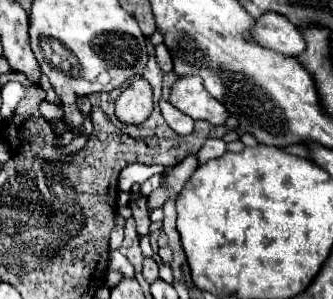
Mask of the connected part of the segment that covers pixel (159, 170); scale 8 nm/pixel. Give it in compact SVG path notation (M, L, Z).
M131 164L127 166L121 176L119 176L119 190L121 192L131 192L133 184L143 184L147 178L151 178L153 174L163 174L167 172L169 166L163 164L153 164L153 166L145 166L145 164Z

